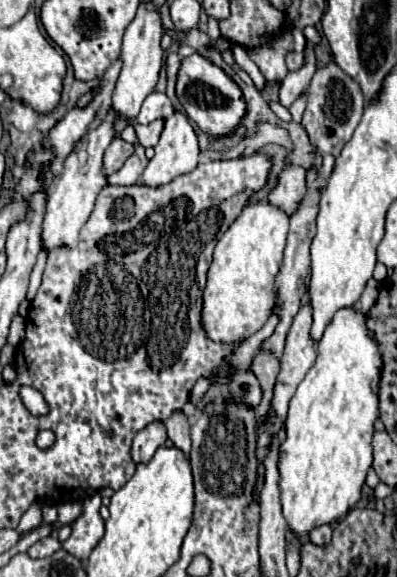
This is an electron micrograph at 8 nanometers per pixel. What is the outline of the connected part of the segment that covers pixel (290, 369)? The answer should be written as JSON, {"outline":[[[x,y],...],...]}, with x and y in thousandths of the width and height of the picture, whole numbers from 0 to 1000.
{"outline":[[[768,527],[758,530],[758,537],[748,541],[743,555],[738,555],[738,565],[723,579],[723,596],[718,596],[718,610],[713,610],[713,620],[708,620],[708,645],[703,645],[703,655],[698,655],[698,669],[693,669],[693,686],[688,686],[688,711],[693,718],[673,728],[673,731],[652,731],[652,763],[647,763],[647,794],[652,794],[652,835],[647,835],[647,860],[652,863],[652,849],[662,846],[662,794],[673,787],[673,773],[683,766],[688,756],[698,756],[703,749],[703,738],[708,731],[718,728],[723,721],[723,704],[728,704],[728,693],[733,686],[743,683],[743,672],[753,669],[753,662],[763,659],[763,652],[778,645],[778,638],[793,631],[793,620],[798,620],[798,593],[783,586],[778,579],[783,572],[783,527]]]}

